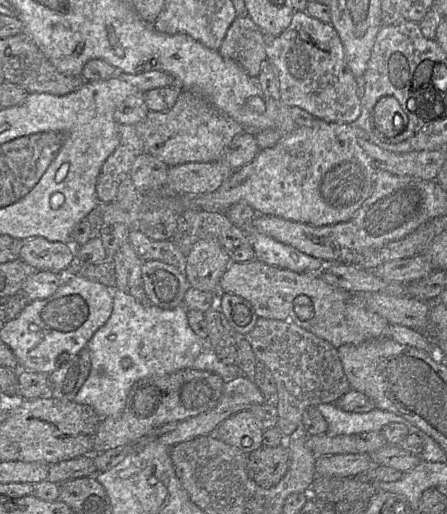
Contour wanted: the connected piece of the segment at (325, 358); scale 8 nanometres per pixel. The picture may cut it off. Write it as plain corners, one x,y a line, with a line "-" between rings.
258,317
254,328
248,333
247,336
244,336
244,337
247,337
247,339
249,340
252,347
252,351
255,354
256,359
264,362
267,365
267,367
270,369
275,379
276,387
277,387
277,392
276,392
276,408
278,412
277,427
284,434
285,438
288,438
295,431
297,426
302,422
303,412
308,406
312,406
312,405
317,406
323,403
334,403
339,397
341,397
343,394
345,394
351,389
348,379
344,373
342,363
338,356
337,349
326,340
317,337
316,335
301,328
300,326
298,326
297,324
291,321
283,321
283,320

